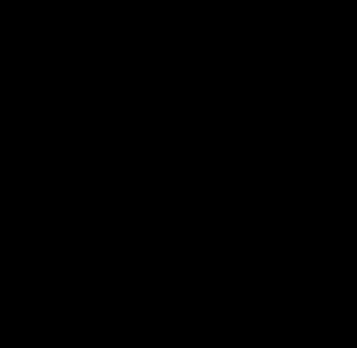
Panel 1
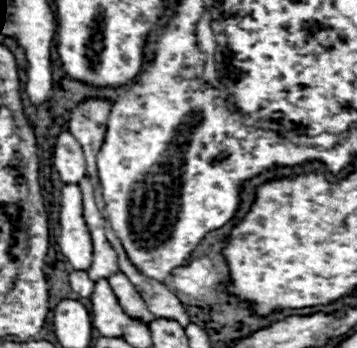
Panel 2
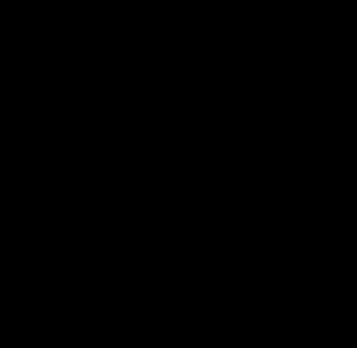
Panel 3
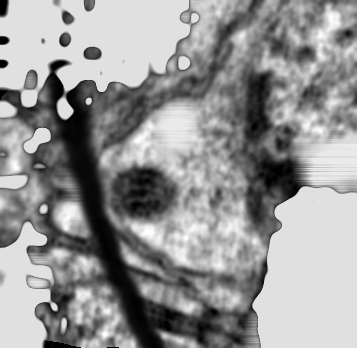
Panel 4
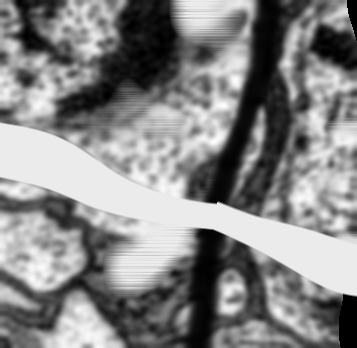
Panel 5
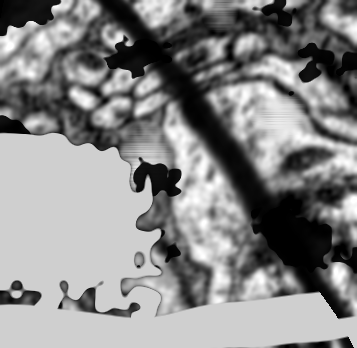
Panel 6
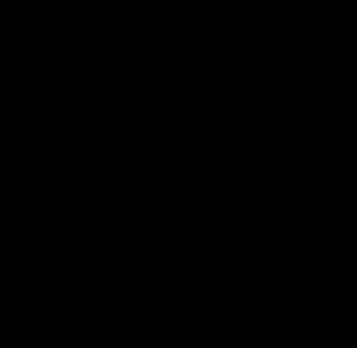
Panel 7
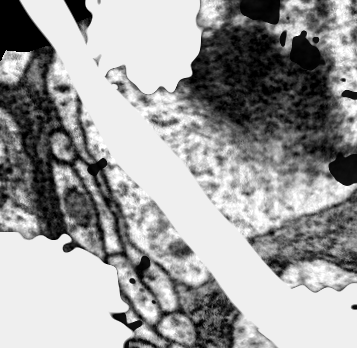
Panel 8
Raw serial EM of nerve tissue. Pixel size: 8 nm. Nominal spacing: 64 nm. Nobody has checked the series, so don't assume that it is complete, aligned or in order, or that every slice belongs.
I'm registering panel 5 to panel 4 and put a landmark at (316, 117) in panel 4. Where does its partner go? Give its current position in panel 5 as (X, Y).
(81, 43)

